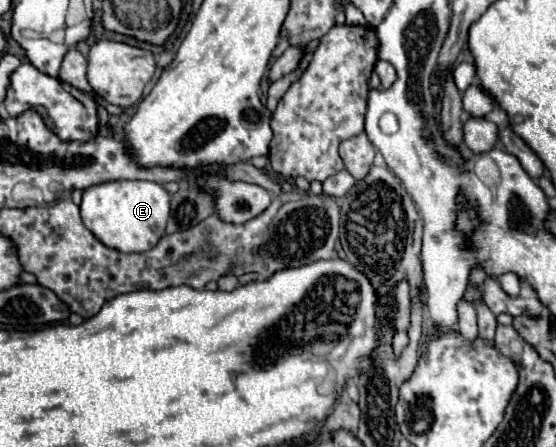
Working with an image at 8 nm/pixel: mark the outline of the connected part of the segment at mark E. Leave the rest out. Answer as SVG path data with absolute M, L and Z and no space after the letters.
M116 180L84 190L80 214L84 226L108 248L120 252L146 252L162 238L171 216L171 196L156 182Z

